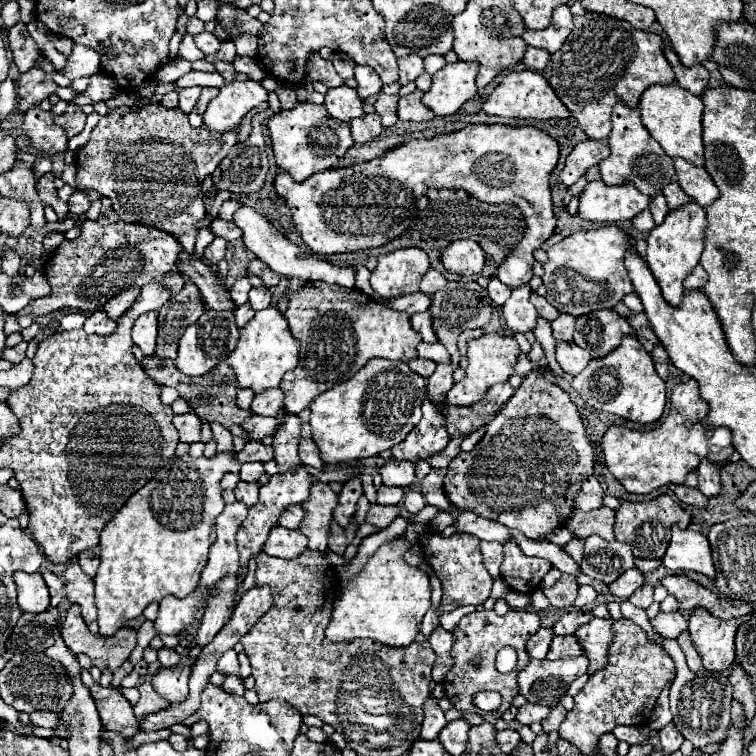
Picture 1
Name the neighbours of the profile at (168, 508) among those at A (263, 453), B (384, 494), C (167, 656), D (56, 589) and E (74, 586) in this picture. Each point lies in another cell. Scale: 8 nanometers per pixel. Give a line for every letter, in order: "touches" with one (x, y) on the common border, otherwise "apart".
A: touches (236, 459)
B: apart
C: apart
D: apart
E: touches (95, 599)

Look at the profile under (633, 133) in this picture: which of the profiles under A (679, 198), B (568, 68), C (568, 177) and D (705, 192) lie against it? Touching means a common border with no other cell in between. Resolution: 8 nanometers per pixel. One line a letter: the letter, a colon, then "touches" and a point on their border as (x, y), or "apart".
A: touches (666, 185)
B: touches (611, 114)
C: touches (608, 152)
D: touches (674, 169)

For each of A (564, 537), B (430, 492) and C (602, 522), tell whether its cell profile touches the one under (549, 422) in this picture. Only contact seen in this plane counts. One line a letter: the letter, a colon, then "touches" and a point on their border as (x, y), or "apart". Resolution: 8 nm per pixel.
A: touches (553, 530)
B: touches (443, 490)
C: touches (569, 517)

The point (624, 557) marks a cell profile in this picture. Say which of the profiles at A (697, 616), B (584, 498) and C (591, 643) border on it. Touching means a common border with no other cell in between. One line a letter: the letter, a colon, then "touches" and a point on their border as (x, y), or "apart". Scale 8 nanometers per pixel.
A: apart
B: apart
C: apart

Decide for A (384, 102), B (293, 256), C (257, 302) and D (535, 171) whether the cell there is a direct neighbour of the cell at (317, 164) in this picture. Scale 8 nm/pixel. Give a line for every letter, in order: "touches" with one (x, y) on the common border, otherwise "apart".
A: apart
B: apart
C: apart
D: touches (305, 178)

